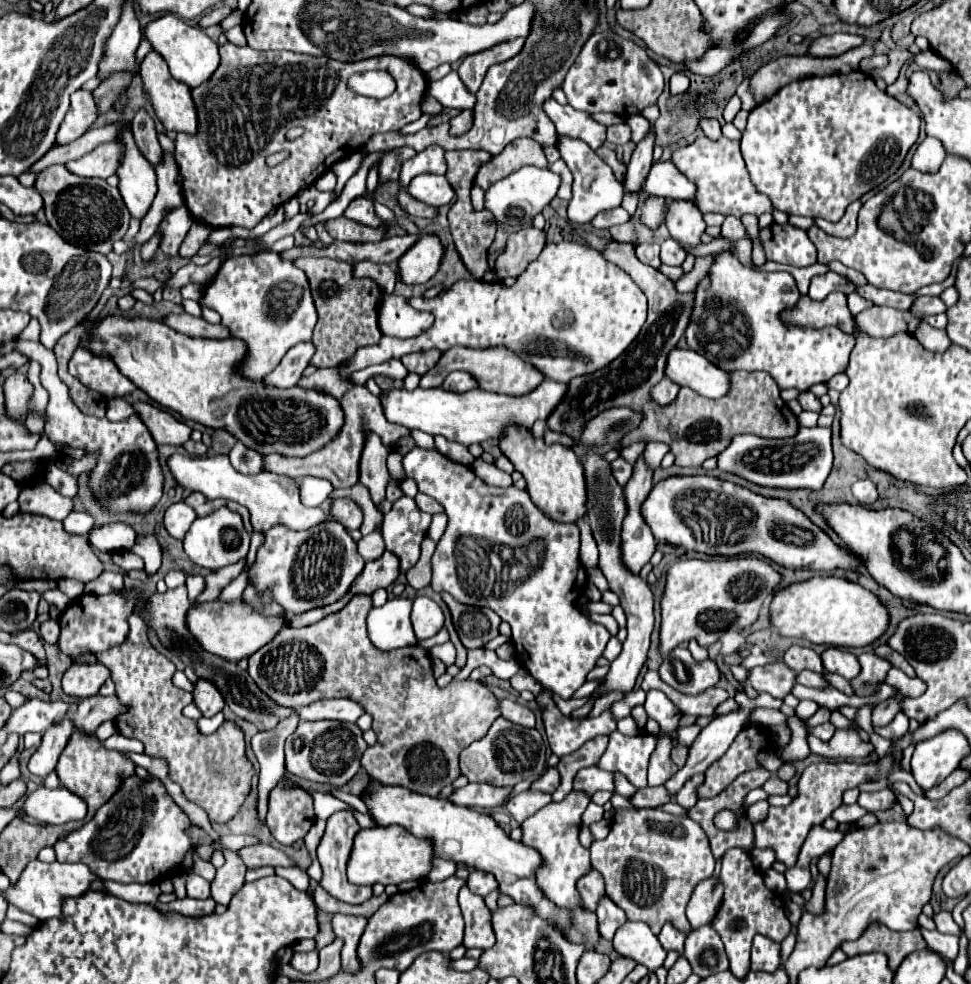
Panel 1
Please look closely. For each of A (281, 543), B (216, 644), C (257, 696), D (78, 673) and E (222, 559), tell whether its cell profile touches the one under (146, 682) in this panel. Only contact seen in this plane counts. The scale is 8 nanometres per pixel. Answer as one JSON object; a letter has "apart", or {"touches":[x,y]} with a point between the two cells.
{"A":"apart","B":"apart","C":{"touches":[145,622]},"D":{"touches":[106,667]},"E":"apart"}

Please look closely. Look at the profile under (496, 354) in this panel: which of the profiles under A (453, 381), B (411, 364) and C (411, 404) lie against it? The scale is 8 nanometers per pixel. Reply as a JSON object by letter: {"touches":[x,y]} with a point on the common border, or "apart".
{"A":{"touches":[462,371]},"B":{"touches":[433,365]},"C":{"touches":[508,394]}}

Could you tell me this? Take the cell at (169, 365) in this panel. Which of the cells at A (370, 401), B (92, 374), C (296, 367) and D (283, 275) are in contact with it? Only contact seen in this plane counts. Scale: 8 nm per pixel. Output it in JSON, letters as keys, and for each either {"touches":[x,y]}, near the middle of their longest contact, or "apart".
{"A":{"touches":[319,449]},"B":{"touches":[113,360]},"C":{"touches":[276,385]},"D":{"touches":[243,360]}}

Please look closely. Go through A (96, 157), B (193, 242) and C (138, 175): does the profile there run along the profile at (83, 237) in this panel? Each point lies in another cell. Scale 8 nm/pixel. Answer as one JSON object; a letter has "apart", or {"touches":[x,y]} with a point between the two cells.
{"A":{"touches":[82,176]},"B":"apart","C":{"touches":[124,202]}}

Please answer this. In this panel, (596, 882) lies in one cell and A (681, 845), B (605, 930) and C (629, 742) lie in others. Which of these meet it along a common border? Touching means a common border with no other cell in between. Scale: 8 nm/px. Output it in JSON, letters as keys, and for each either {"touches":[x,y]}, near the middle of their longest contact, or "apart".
{"A":{"touches":[602,878]},"B":{"touches":[599,901]},"C":"apart"}

